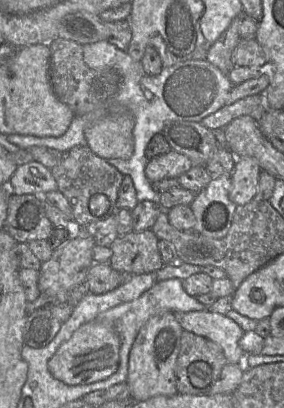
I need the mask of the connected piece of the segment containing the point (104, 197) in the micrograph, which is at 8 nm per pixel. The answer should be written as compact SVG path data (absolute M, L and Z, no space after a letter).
M76 146L63 152L62 160L50 169L58 190L67 198L72 209L73 228L83 228L90 223L102 221L118 212L117 197L124 175L105 159L100 158L86 146Z

